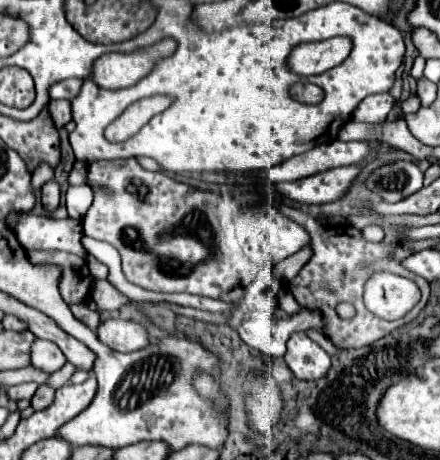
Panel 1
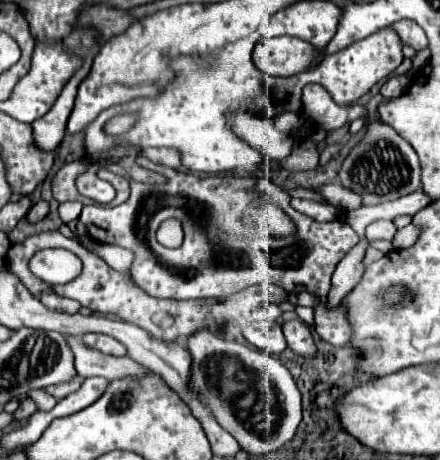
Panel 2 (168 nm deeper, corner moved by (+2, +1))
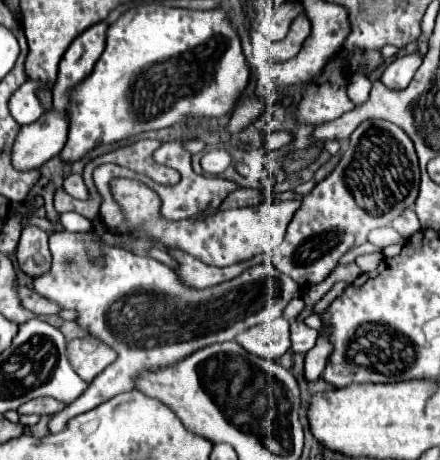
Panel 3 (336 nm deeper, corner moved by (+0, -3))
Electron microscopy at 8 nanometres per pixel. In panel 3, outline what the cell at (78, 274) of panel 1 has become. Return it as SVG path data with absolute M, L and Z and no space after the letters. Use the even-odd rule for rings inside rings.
M54 233L50 235L52 269L48 275L34 279L34 289L54 301L60 309L74 309L80 329L100 339L116 351L116 361L98 375L88 389L60 413L50 419L50 431L64 429L70 419L86 413L100 403L136 389L136 377L146 371L156 371L178 363L194 351L232 341L240 331L258 323L282 317L290 299L300 295L300 285L280 273L270 261L246 269L242 275L206 289L186 287L178 273L164 263L124 249L106 249L104 261L94 263L84 251L84 243L94 239L90 233ZM194 299L200 299L192 305Z

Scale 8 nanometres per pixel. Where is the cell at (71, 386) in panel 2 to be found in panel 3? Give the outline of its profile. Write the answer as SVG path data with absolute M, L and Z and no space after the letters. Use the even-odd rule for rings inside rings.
M34 399L30 403L24 403L22 407L18 407L18 413L20 415L30 415L30 413L36 413L36 415L54 415L62 409L62 403L58 403L56 399Z

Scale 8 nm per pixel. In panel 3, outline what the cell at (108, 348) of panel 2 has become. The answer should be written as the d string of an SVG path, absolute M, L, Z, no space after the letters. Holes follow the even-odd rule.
M82 337L82 339L72 339L68 343L68 361L72 369L86 381L90 383L96 375L100 375L114 359L114 351L100 343L94 337Z

